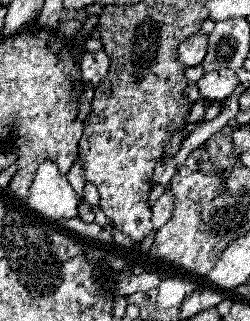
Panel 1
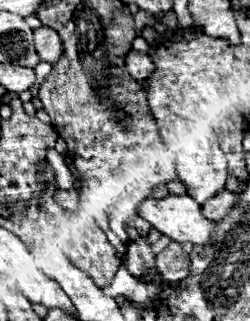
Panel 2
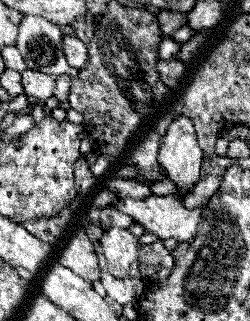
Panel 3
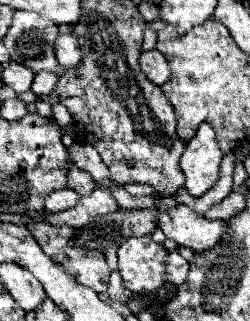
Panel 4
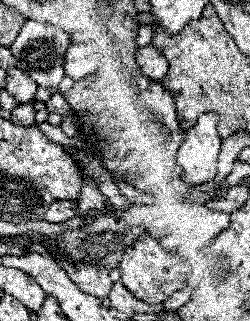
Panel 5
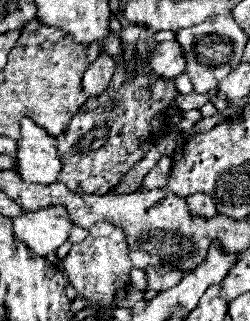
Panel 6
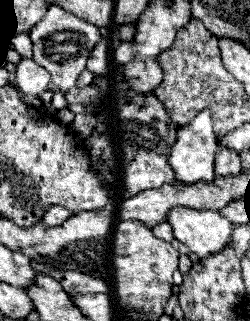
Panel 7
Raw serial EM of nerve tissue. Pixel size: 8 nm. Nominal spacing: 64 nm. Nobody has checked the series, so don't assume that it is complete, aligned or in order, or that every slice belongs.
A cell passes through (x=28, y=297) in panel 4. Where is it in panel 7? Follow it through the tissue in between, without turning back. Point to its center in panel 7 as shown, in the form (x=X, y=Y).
(x=11, y=267)

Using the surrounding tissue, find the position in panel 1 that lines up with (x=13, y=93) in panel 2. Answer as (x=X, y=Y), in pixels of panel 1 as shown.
(x=224, y=101)

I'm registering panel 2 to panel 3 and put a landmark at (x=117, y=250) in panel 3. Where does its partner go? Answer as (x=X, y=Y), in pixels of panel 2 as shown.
(x=140, y=254)

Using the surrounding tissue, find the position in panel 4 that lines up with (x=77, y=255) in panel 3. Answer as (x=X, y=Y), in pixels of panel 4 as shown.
(x=91, y=269)

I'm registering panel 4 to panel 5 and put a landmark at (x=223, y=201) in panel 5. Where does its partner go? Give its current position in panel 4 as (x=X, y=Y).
(x=227, y=209)

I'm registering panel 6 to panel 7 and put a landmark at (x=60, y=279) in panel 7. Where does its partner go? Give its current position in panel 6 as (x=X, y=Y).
(x=206, y=283)

